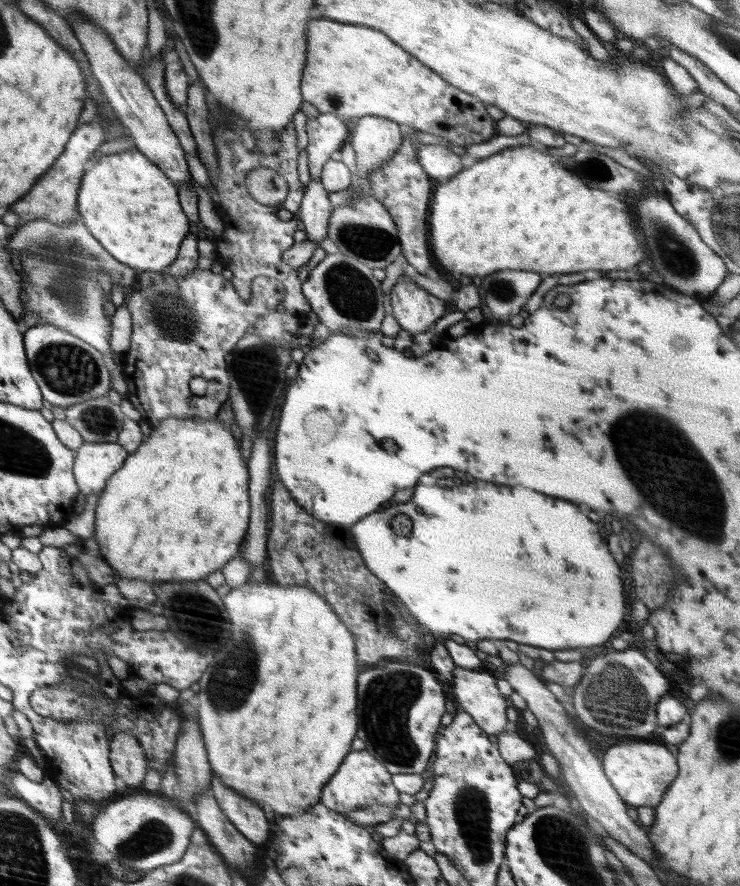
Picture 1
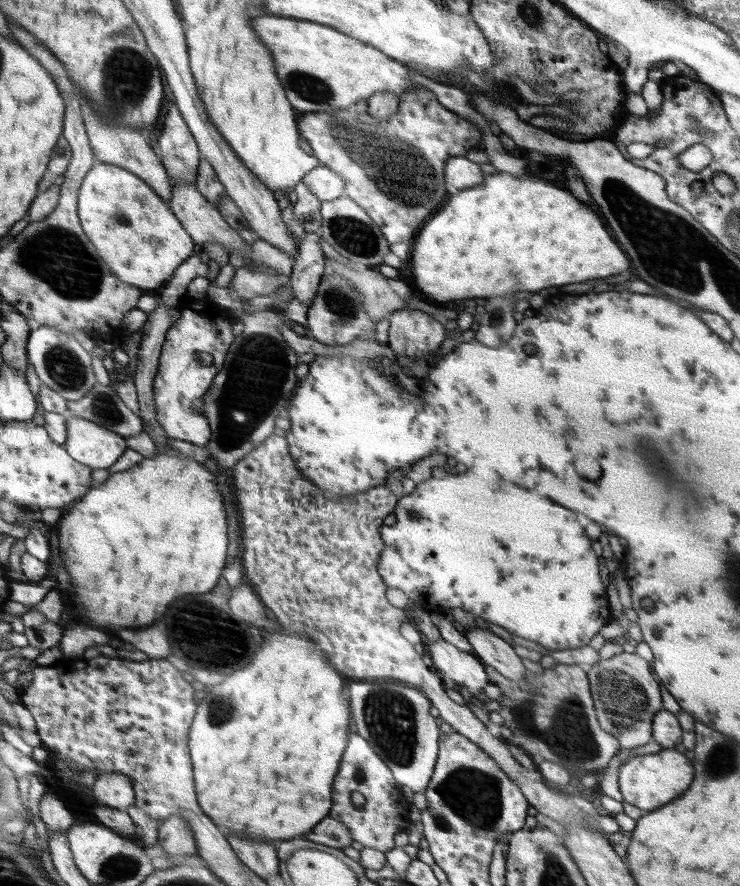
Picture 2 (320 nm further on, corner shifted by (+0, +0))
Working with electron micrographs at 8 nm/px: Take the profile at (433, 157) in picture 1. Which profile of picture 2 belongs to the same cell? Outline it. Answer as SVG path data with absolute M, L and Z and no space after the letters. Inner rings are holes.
M465 156L453 157L447 163L447 189L456 194L464 188L472 188L484 182L480 165Z

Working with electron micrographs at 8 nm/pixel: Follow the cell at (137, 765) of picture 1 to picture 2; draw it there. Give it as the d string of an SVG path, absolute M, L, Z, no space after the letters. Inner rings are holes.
M106 773L97 776L92 787L97 804L104 804L121 811L135 804L135 789L122 773Z

